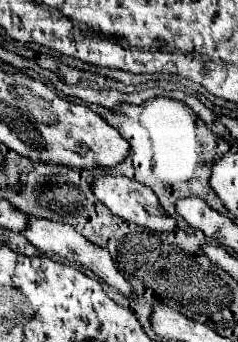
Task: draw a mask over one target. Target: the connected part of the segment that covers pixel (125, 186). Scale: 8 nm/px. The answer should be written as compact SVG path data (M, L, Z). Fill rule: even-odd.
M101 175L91 183L91 191L93 195L117 217L129 221L129 223L137 223L143 225L147 229L153 231L175 231L175 221L171 217L165 215L165 211L159 205L159 199L155 197L155 193L151 189L147 189L145 185L139 185L137 181L131 181L127 177L113 177L113 175Z

